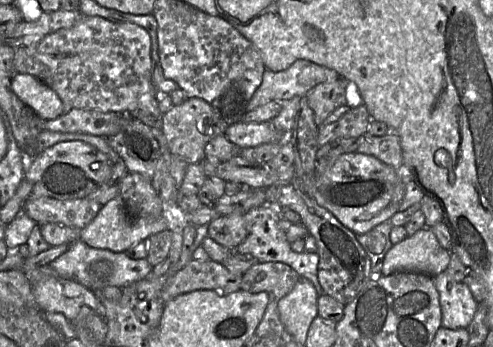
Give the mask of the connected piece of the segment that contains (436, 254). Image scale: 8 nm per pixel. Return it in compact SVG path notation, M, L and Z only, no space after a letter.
M424 227L389 249L384 258L381 273L383 276L388 276L399 271L412 271L435 277L448 268L450 259L450 251L440 245L430 228Z

